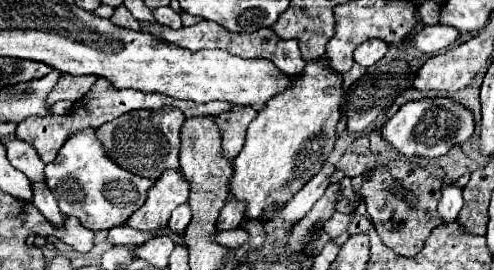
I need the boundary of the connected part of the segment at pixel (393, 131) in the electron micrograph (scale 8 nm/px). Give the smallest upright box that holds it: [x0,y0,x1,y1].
[381,97,475,159]

